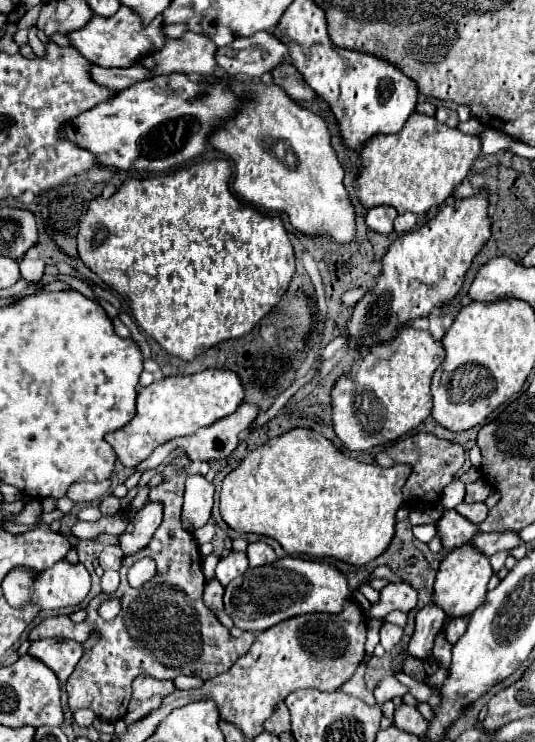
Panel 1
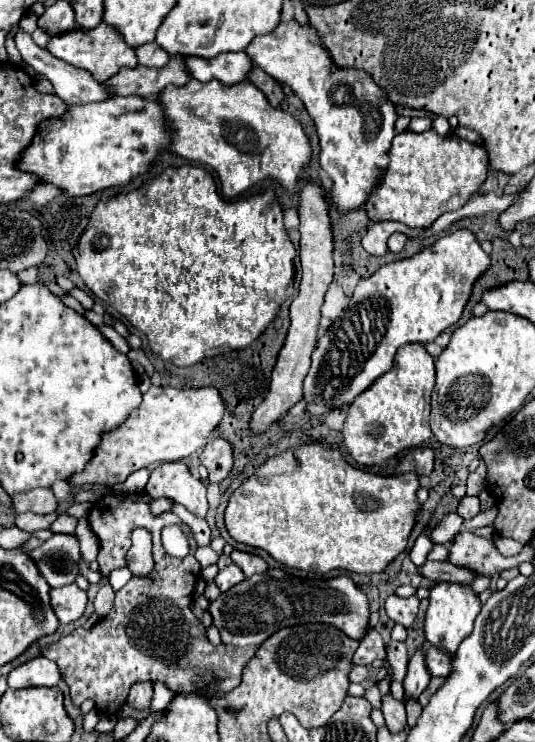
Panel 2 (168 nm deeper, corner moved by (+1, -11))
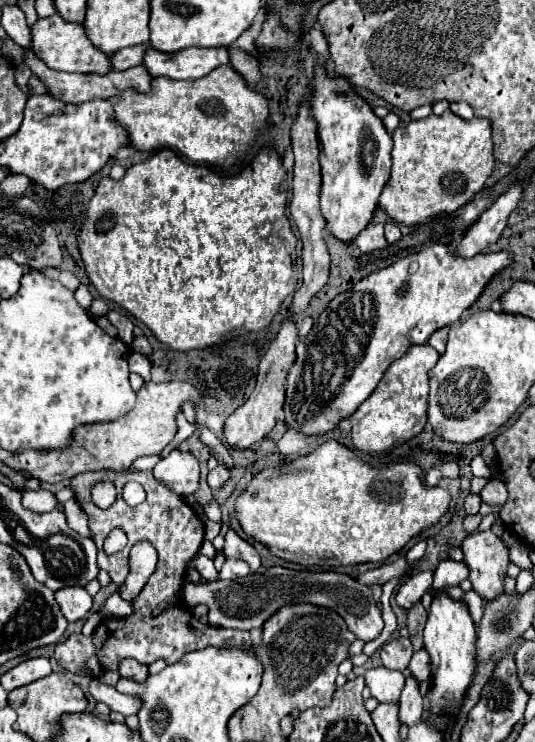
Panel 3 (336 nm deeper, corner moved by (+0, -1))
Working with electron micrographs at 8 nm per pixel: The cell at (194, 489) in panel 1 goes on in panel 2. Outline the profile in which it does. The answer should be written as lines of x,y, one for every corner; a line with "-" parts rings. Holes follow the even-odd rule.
165,462
151,472
144,492
153,499
169,498
199,518
207,514
207,488
183,462

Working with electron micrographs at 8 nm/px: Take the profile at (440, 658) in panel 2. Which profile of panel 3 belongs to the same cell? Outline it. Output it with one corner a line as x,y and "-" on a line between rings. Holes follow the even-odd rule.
426,648
418,650
412,660
410,660
410,666
408,666
410,674
416,678
416,680
428,680
430,678
430,672
432,672
432,664
430,664
430,654

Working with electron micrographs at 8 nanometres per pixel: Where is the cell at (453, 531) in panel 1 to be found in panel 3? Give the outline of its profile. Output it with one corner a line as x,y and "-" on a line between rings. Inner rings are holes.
472,532
462,542
464,562
470,568
470,582
474,590
484,598
492,600
504,590
504,576
508,566
510,550
492,532

